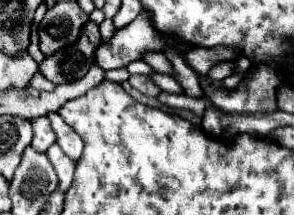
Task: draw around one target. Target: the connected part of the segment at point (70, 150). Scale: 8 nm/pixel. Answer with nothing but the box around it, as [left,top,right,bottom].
[48,113,82,161]

